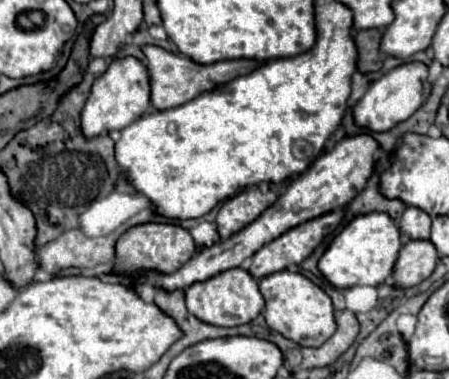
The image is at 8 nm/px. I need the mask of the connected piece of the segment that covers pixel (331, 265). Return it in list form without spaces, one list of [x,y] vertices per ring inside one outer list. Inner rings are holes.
[[[368,213],[350,221],[330,243],[318,269],[334,287],[356,287],[356,285],[380,285],[392,273],[400,251],[400,229],[388,213]]]

